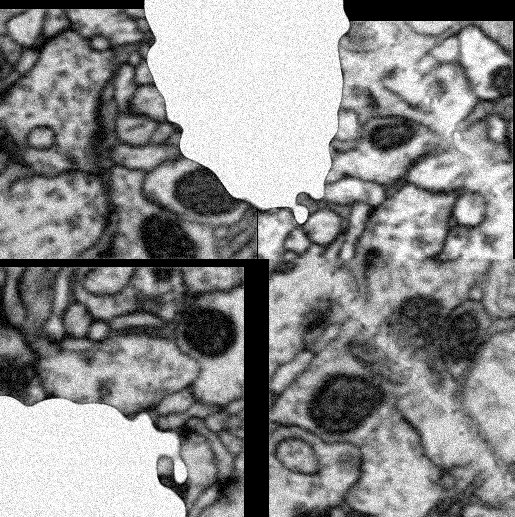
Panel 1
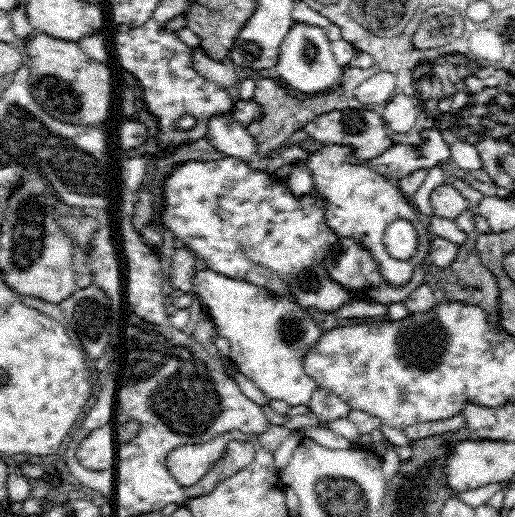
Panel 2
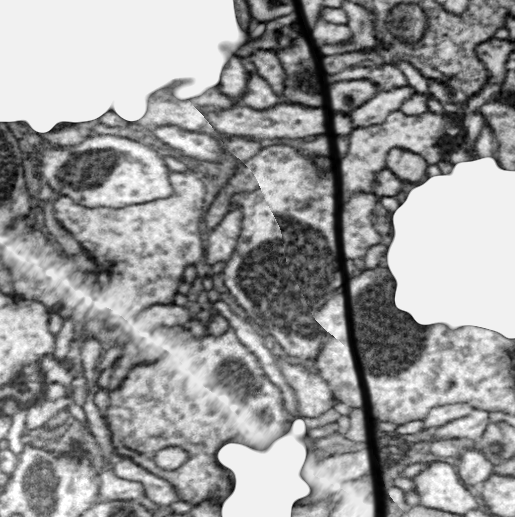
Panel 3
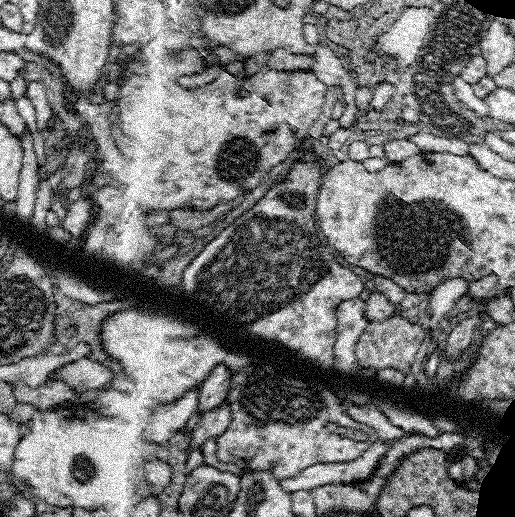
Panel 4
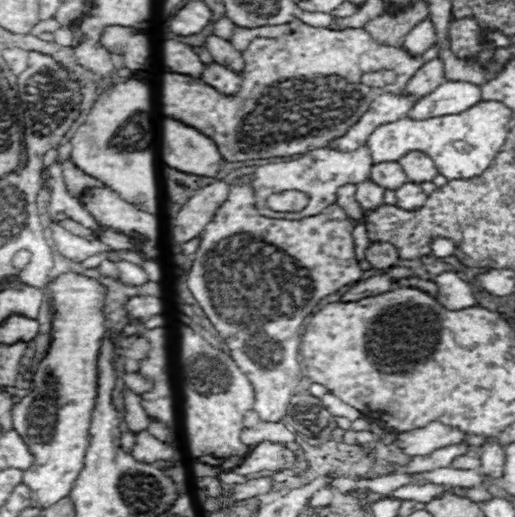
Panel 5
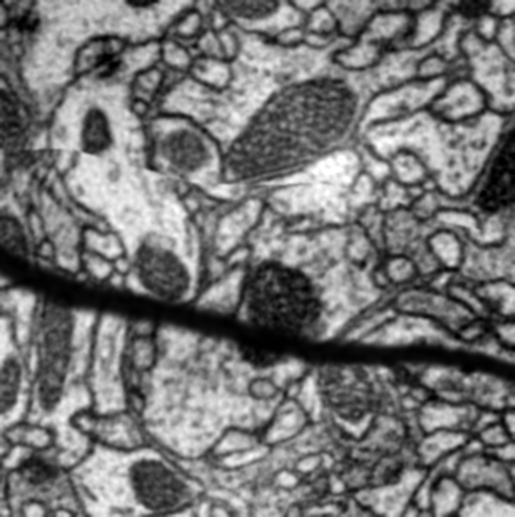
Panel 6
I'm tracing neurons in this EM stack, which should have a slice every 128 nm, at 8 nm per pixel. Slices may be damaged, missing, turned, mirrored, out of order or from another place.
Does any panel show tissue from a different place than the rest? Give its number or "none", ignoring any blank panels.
none

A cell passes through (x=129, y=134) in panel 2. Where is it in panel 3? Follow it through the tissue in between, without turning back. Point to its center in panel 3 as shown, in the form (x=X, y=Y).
(x=287, y=121)

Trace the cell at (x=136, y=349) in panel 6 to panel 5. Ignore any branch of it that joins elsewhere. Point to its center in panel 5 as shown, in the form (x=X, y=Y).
(x=139, y=385)

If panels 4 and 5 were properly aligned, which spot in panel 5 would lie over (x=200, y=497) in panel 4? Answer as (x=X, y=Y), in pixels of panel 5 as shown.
(x=248, y=5)

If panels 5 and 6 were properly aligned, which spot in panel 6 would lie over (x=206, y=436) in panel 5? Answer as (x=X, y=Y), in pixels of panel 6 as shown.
(x=247, y=416)

